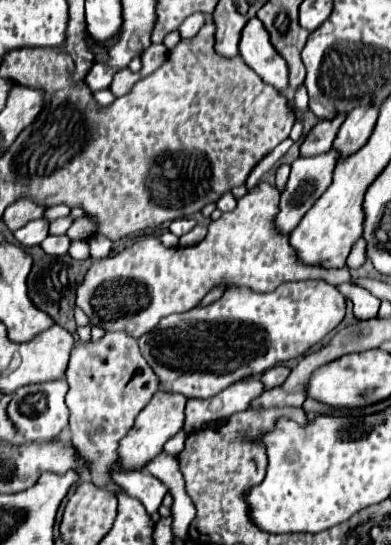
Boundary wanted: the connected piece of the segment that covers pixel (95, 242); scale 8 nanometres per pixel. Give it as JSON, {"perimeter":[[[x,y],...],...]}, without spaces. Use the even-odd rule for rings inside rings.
{"perimeter":[[[92,235],[90,239],[86,239],[88,245],[90,245],[90,257],[92,259],[102,259],[102,257],[108,257],[110,255],[110,247],[112,247],[112,241],[108,241],[108,237],[104,235]]]}

